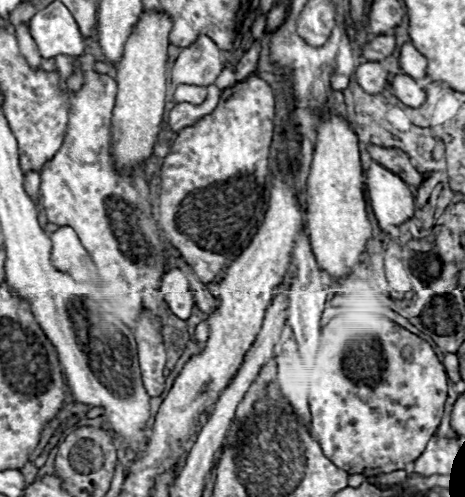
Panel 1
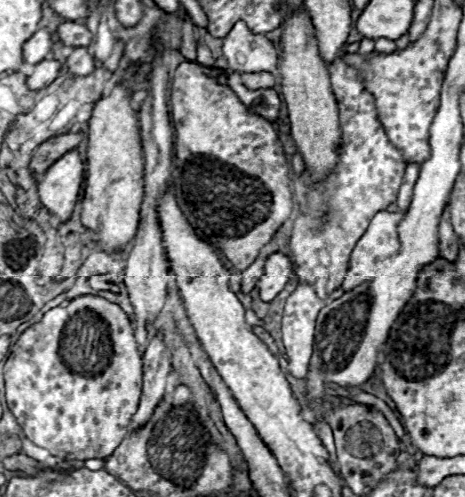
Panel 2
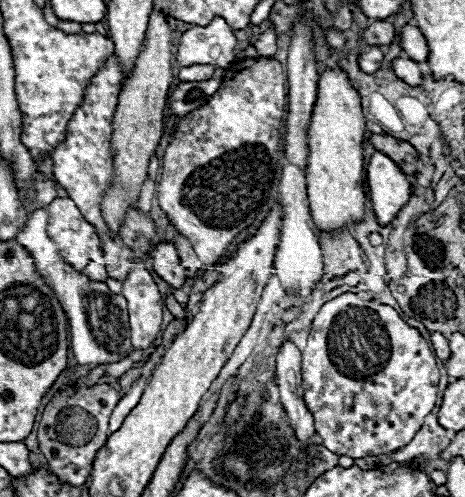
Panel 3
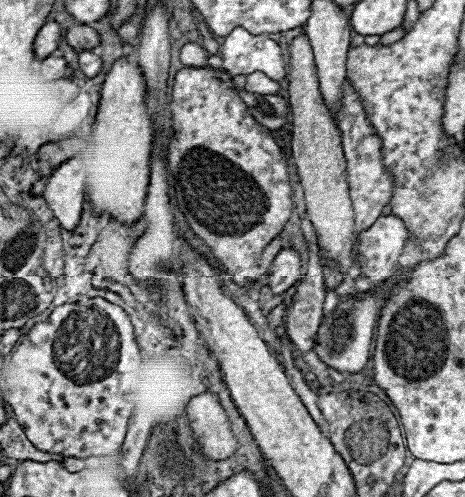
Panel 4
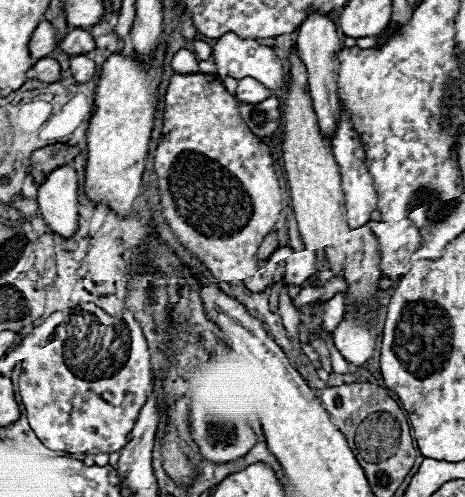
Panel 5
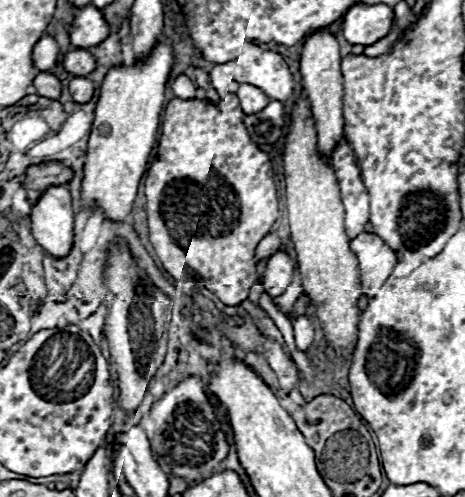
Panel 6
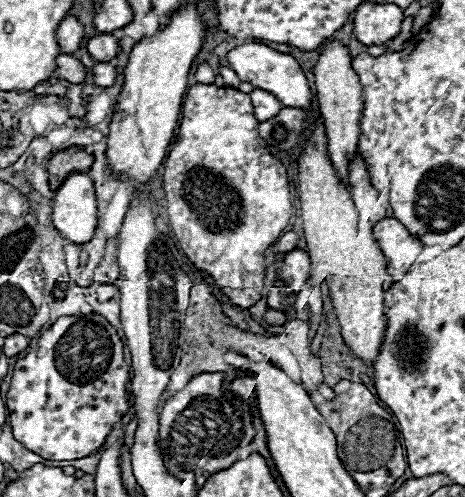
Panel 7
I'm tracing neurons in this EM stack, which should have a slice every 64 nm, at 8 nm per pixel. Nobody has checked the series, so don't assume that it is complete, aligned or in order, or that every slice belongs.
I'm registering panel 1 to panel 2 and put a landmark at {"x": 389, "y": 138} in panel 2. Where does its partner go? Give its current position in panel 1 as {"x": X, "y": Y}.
{"x": 57, "y": 155}

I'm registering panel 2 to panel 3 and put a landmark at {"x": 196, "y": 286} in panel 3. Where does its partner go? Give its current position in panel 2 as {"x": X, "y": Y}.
{"x": 250, "y": 295}

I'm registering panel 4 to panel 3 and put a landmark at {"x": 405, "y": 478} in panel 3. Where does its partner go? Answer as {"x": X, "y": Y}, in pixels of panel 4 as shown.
{"x": 33, "y": 478}

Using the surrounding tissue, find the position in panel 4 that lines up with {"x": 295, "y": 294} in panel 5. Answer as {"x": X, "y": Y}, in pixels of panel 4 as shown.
{"x": 285, "y": 298}

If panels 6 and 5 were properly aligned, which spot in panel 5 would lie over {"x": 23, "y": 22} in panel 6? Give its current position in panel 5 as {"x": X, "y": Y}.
{"x": 23, "y": 7}

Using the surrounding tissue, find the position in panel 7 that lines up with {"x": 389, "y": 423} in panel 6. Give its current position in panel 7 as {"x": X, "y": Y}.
{"x": 411, "y": 409}

